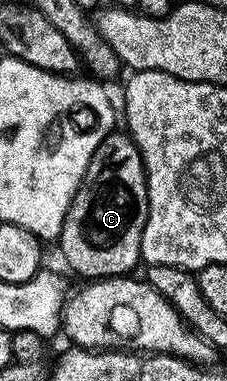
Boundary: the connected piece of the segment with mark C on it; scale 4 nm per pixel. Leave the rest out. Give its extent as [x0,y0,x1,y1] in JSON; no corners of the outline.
[60,130,150,282]

